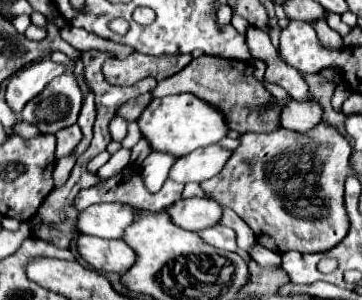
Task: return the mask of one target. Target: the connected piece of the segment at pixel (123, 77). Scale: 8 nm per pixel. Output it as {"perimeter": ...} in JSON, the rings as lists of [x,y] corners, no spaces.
{"perimeter":[[[135,51],[125,59],[107,59],[103,65],[103,73],[111,85],[125,87],[125,85],[135,85],[137,81],[141,81],[147,75],[153,75],[157,81],[171,77],[171,75],[179,73],[192,60],[191,54],[165,55],[165,57],[169,57],[169,59],[165,59],[165,61],[169,61],[169,67],[167,67],[167,63],[163,63],[165,67],[161,67],[159,59],[163,59],[163,57],[141,55]]]}

